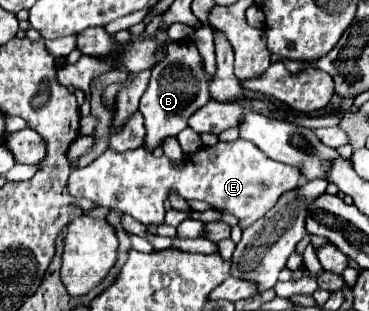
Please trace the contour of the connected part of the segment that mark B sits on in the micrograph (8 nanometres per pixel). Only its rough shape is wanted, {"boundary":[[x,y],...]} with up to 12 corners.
{"boundary":[[191,41],[171,43],[139,111],[145,151],[177,137],[209,101]]}

